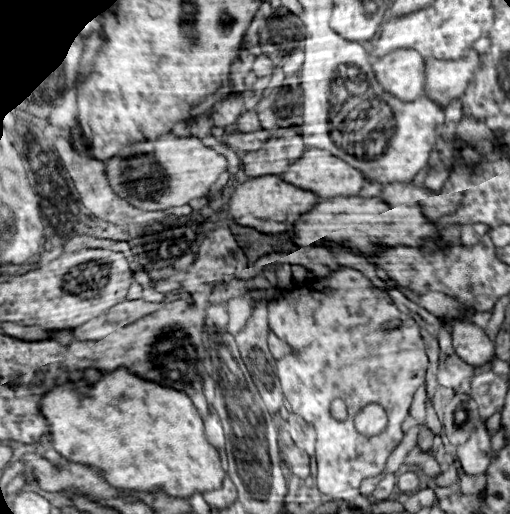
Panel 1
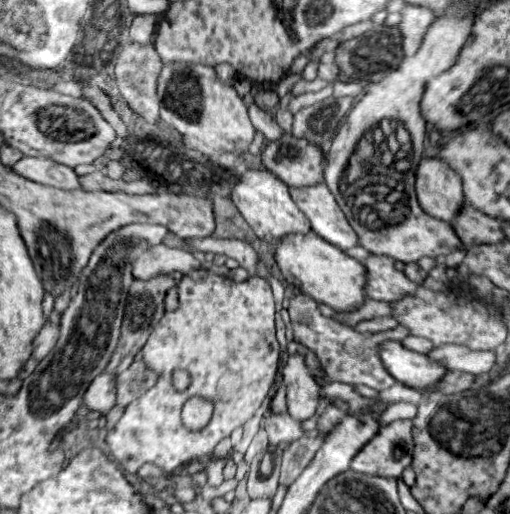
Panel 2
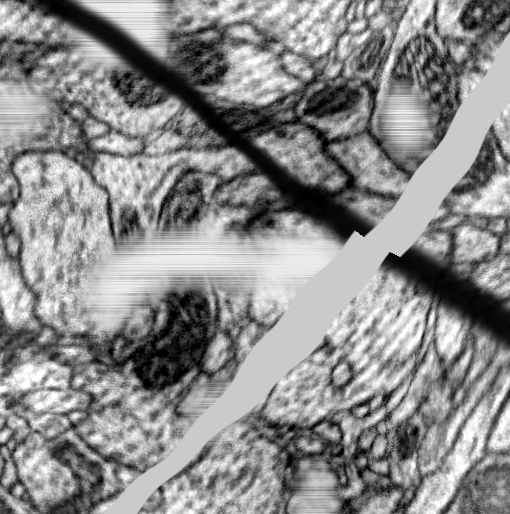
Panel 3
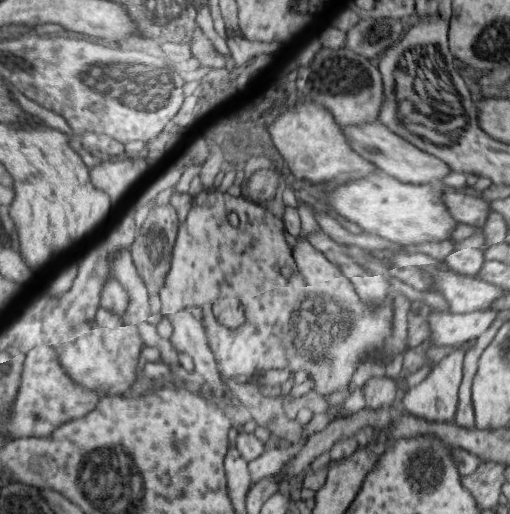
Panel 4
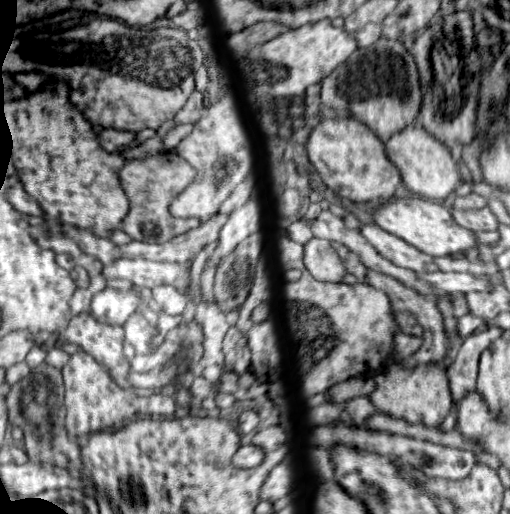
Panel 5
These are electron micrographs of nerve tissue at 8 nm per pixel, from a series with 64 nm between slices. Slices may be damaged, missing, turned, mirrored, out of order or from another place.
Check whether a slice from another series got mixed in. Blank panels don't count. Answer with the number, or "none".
none

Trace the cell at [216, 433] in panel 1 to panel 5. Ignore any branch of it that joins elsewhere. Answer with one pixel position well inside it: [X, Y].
[111, 308]

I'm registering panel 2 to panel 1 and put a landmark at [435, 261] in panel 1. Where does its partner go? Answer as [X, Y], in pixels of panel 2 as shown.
[327, 324]

